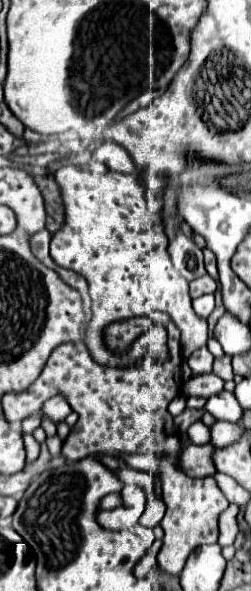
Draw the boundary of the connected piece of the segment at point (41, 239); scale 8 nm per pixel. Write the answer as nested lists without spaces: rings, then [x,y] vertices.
[[[44,229],[44,231],[38,231],[38,233],[34,233],[34,237],[30,237],[30,249],[32,249],[32,253],[34,253],[46,267],[56,269],[56,273],[58,273],[58,267],[56,267],[56,263],[52,261],[50,253],[48,253],[48,243],[50,243],[50,239],[52,239],[52,235],[50,235],[46,229]]]

